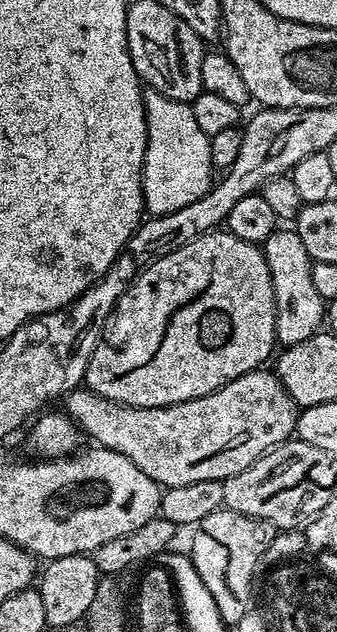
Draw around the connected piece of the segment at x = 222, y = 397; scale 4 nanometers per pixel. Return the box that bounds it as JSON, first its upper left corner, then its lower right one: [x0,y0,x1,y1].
[63,369,298,489]

